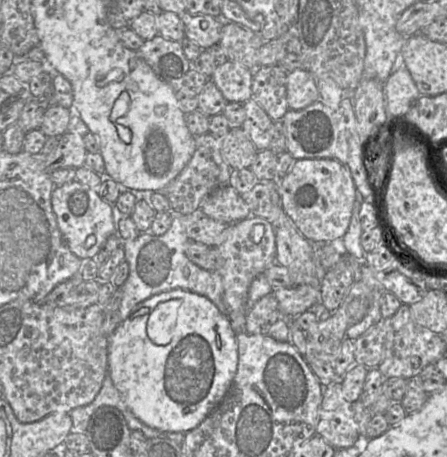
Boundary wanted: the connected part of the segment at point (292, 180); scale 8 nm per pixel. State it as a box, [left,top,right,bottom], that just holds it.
[279,159,357,244]

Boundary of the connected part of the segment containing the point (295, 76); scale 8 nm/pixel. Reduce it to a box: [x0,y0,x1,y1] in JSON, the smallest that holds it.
[286,69,320,110]

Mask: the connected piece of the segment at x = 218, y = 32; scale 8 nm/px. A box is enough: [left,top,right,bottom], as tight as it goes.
[180,11,227,49]

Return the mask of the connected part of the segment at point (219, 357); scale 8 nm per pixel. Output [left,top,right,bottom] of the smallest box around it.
[107,289,238,433]

